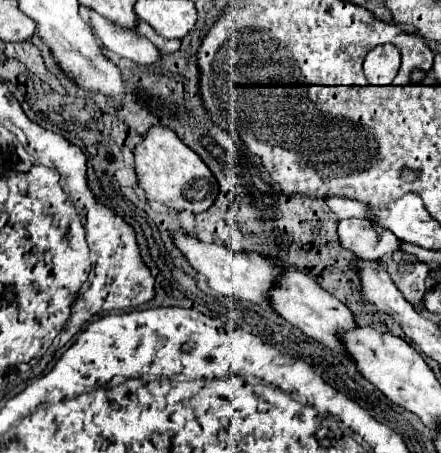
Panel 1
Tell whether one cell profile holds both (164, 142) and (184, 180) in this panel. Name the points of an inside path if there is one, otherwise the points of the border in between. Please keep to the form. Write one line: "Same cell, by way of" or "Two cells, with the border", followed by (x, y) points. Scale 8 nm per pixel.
Same cell, by way of (183, 181)

